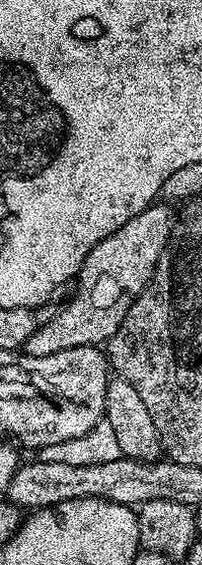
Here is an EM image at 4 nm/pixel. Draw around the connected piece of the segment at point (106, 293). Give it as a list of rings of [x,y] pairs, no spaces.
[[[153,205],[138,213],[138,217],[126,221],[122,229],[110,233],[110,237],[98,241],[98,245],[90,249],[75,280],[76,296],[67,300],[53,319],[37,326],[24,343],[23,354],[46,357],[62,349],[104,345],[118,333],[122,317],[126,317],[133,301],[148,288],[164,248],[174,234],[172,211],[160,206]]]

